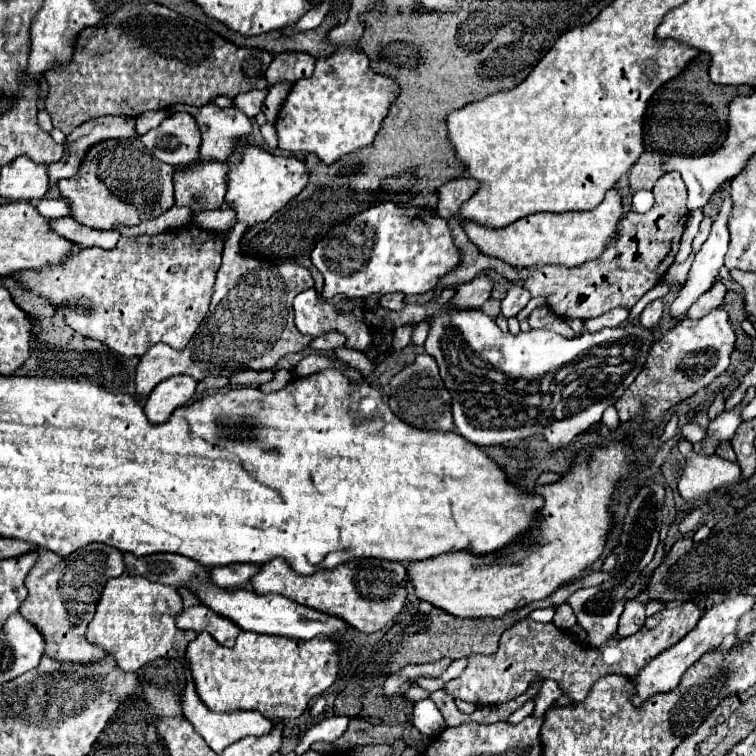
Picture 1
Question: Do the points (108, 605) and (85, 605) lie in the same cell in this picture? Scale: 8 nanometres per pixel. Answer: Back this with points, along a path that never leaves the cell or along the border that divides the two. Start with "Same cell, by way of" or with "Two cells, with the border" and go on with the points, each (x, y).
Two cells, with the border (94, 645), (87, 641), (85, 631), (87, 630), (87, 625), (93, 620), (93, 615), (101, 598), (105, 583), (109, 579), (118, 577), (126, 572)

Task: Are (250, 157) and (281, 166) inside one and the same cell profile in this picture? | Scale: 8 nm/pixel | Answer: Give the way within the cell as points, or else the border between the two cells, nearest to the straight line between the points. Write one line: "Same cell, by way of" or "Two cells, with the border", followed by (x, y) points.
Same cell, by way of (267, 165)

